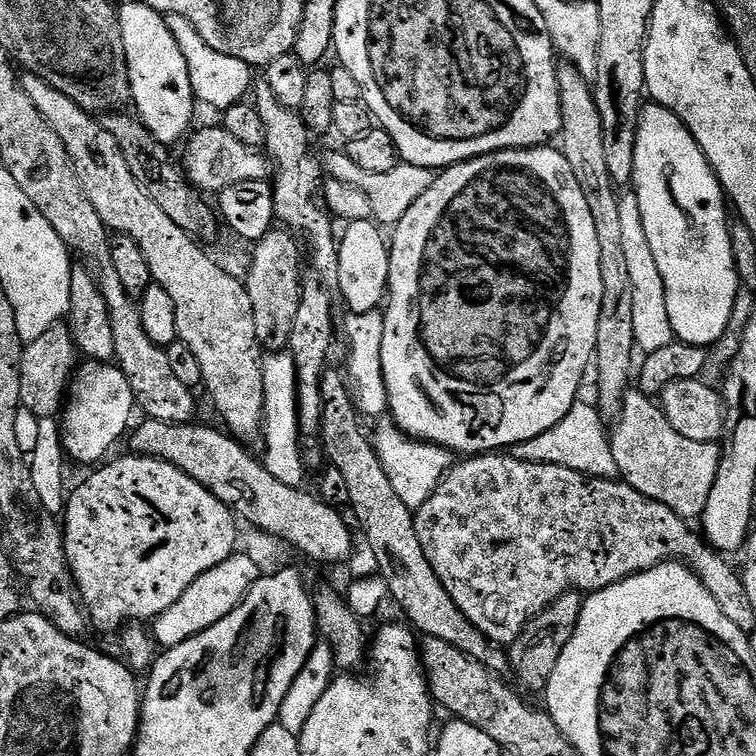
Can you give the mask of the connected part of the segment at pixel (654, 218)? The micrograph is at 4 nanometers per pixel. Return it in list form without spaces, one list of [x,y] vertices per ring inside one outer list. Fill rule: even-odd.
[[[655,102],[645,103],[640,109],[631,187],[638,196],[643,229],[665,284],[666,309],[673,337],[681,344],[712,346],[715,340],[723,338],[736,308],[736,295],[742,291],[734,266],[734,250],[730,250],[730,208],[724,187],[690,130],[669,108]]]

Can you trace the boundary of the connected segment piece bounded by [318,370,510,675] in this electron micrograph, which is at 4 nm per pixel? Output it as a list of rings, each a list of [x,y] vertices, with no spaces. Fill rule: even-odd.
[[[325,371],[320,383],[322,418],[318,438],[324,442],[322,452],[327,463],[342,470],[350,489],[350,512],[356,515],[380,570],[381,579],[387,582],[391,601],[396,602],[409,625],[421,635],[452,644],[468,656],[483,662],[492,672],[505,675],[510,668],[507,651],[486,639],[485,635],[469,622],[439,582],[434,568],[423,553],[422,542],[418,539],[413,509],[408,508],[406,502],[398,498],[398,494],[394,494],[394,486],[390,486],[390,478],[386,478],[386,470],[382,470],[382,462],[378,458],[373,441],[360,425],[362,416],[345,373],[332,371]]]

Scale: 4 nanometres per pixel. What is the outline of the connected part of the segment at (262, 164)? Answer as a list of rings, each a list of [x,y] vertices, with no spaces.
[[[223,126],[196,130],[187,137],[188,145],[184,148],[182,159],[182,171],[193,188],[204,194],[219,194],[226,190],[226,186],[235,186],[237,182],[269,179],[270,161],[263,151],[238,142],[238,138],[234,138],[234,134],[227,132]]]

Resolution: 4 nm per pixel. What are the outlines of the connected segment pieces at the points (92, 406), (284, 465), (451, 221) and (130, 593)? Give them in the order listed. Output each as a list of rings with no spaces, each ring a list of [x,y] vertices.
[[[99,360],[81,363],[70,381],[59,421],[61,442],[67,459],[77,460],[80,464],[99,465],[123,436],[125,439],[133,423],[132,412],[136,411],[134,390],[130,390],[130,382],[119,366]]]
[[[281,350],[263,357],[264,362],[264,426],[262,441],[264,440],[264,467],[278,478],[278,482],[286,482],[286,486],[301,487],[305,482],[306,456],[300,453],[300,419],[296,405],[296,371],[294,358],[286,351]]]
[[[541,146],[539,148],[507,148],[501,152],[491,152],[485,156],[475,156],[473,160],[464,160],[461,164],[452,164],[443,169],[437,175],[436,181],[406,210],[404,217],[394,225],[393,236],[390,236],[390,274],[388,275],[388,290],[386,307],[383,309],[385,318],[385,334],[382,341],[382,374],[385,376],[386,390],[388,391],[388,409],[396,425],[408,436],[414,436],[418,440],[427,440],[430,444],[436,444],[440,448],[447,448],[453,453],[459,454],[492,454],[497,450],[512,450],[516,445],[526,442],[530,438],[538,438],[538,434],[546,434],[571,410],[577,403],[580,392],[580,383],[584,375],[589,375],[590,365],[596,354],[598,342],[598,314],[602,314],[602,266],[598,262],[598,233],[594,230],[594,218],[590,214],[590,205],[586,203],[586,194],[582,194],[582,186],[578,186],[578,178],[574,178],[574,170],[570,170],[570,162],[566,162],[563,151],[556,146]]]
[[[127,455],[121,460],[109,459],[73,492],[71,489],[62,513],[64,550],[80,602],[93,629],[113,633],[127,622],[155,620],[170,610],[202,574],[214,570],[214,566],[226,562],[237,551],[237,517],[206,486],[165,460]]]

